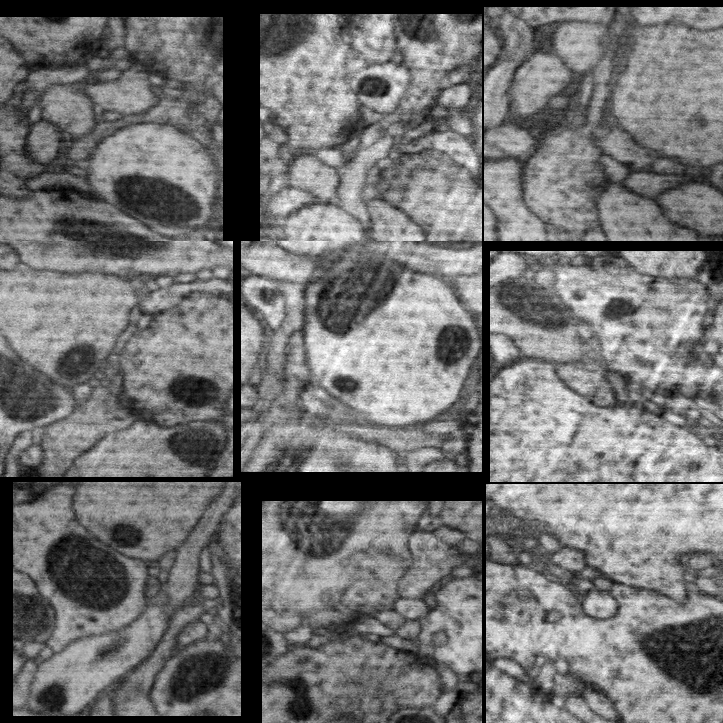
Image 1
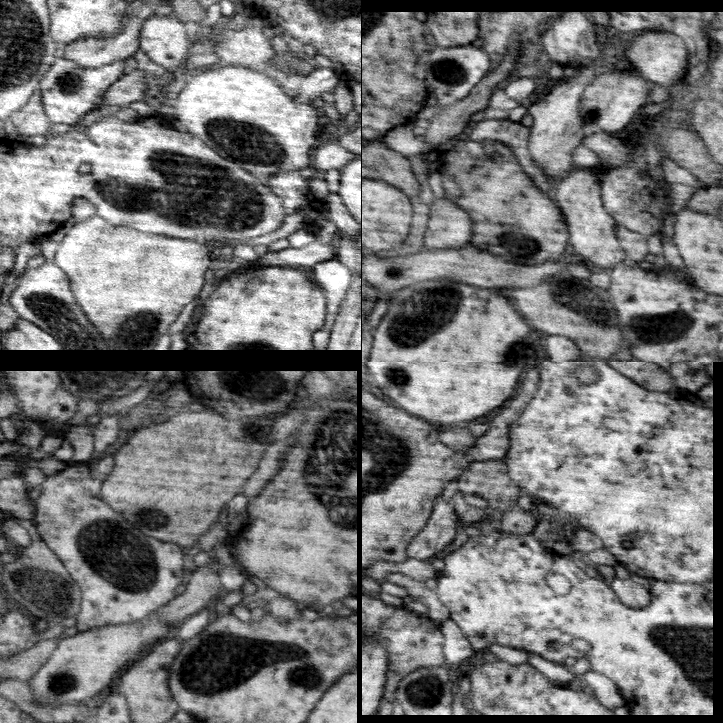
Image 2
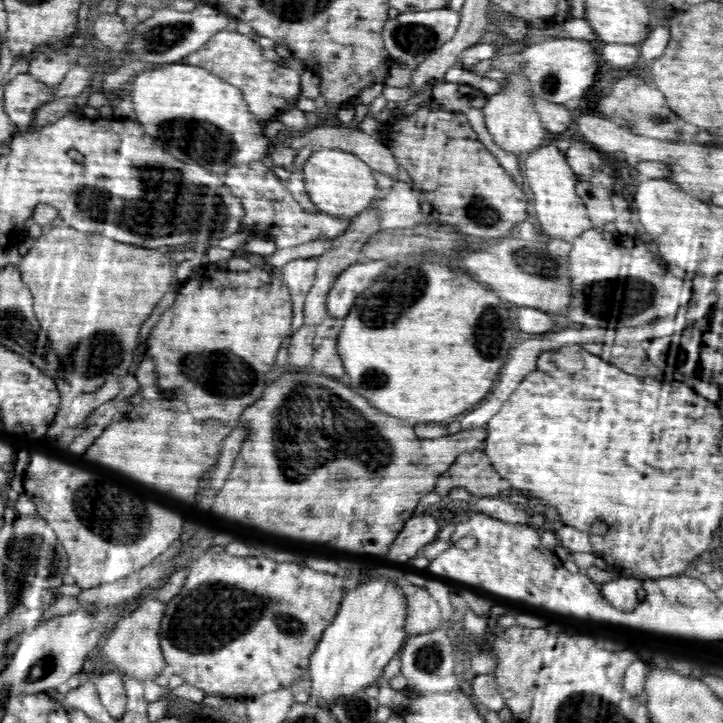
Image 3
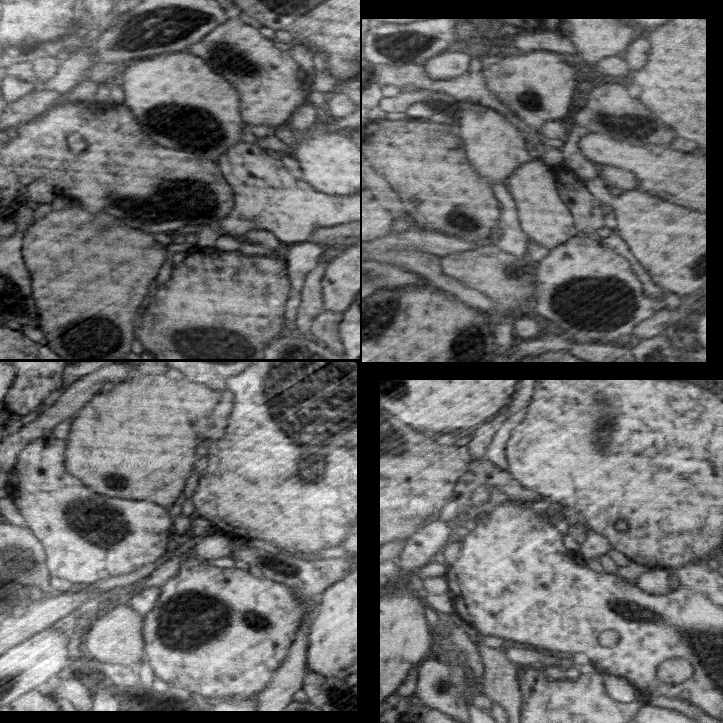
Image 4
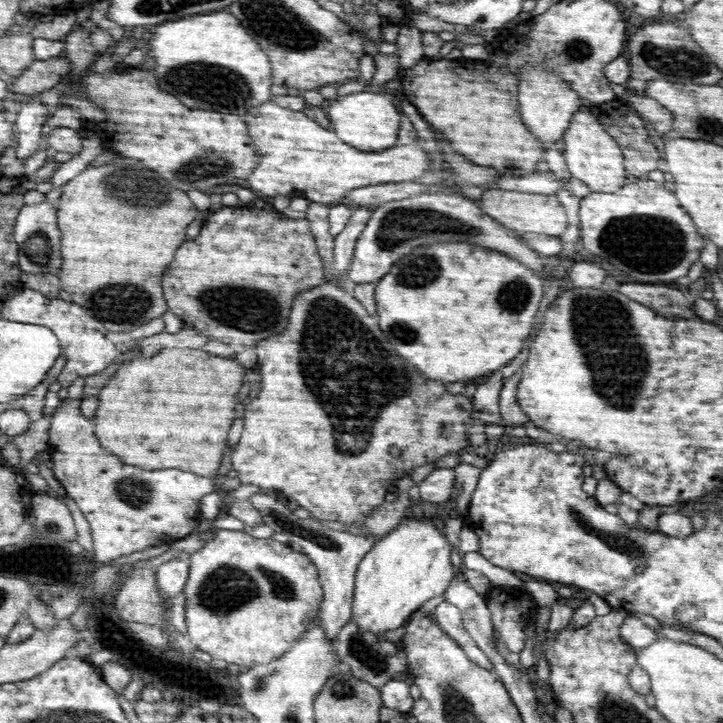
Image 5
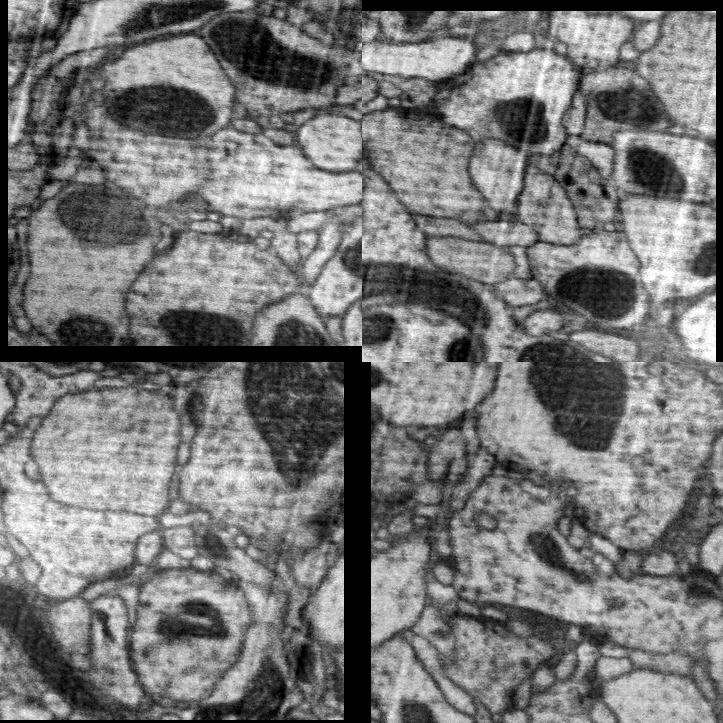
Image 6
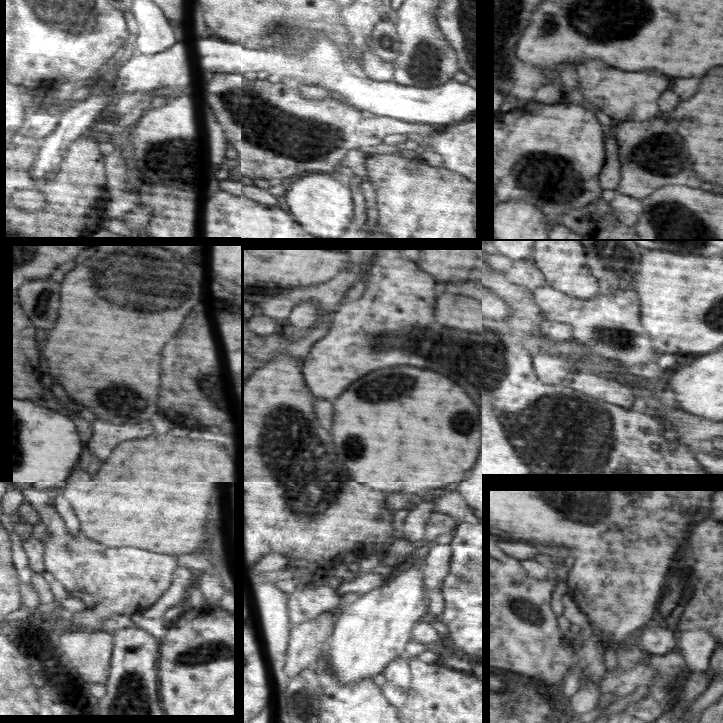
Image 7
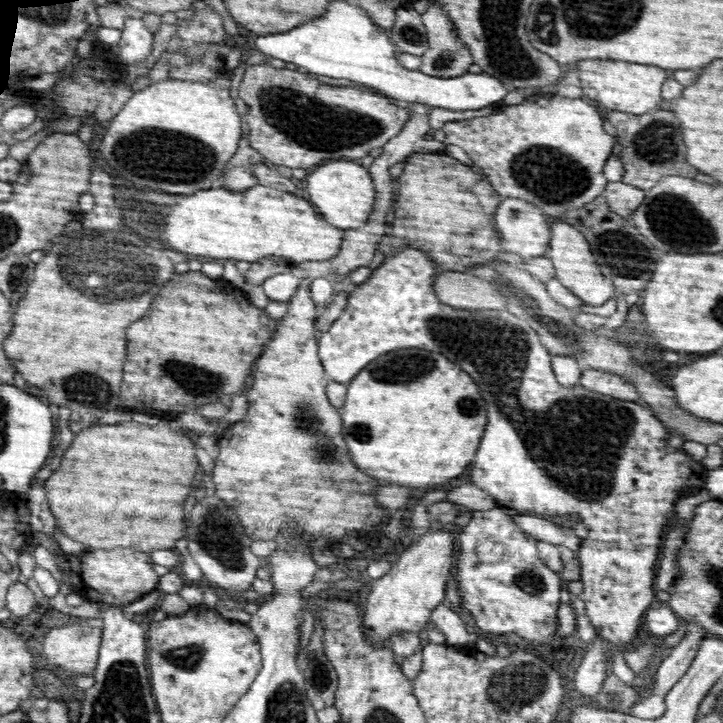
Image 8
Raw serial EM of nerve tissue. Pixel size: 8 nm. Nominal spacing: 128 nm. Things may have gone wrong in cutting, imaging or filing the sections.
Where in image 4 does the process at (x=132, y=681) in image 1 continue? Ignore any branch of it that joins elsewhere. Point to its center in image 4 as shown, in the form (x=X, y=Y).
(x=117, y=639)

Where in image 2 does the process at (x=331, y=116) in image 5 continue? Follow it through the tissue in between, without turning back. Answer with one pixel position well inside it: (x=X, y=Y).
(x=379, y=216)

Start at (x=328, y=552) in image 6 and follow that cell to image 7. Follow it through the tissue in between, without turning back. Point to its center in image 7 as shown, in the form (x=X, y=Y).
(x=308, y=641)

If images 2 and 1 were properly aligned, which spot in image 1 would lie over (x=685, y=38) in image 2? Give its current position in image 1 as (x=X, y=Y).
(x=592, y=25)

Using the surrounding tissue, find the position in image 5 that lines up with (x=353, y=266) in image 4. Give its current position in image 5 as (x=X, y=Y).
(x=392, y=228)

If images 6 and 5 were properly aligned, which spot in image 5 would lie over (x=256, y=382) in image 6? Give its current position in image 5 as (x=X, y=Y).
(x=310, y=345)

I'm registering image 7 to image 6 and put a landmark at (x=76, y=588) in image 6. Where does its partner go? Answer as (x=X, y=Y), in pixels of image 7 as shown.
(x=107, y=625)

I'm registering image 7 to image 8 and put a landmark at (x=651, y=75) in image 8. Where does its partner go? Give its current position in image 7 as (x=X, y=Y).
(x=649, y=83)

